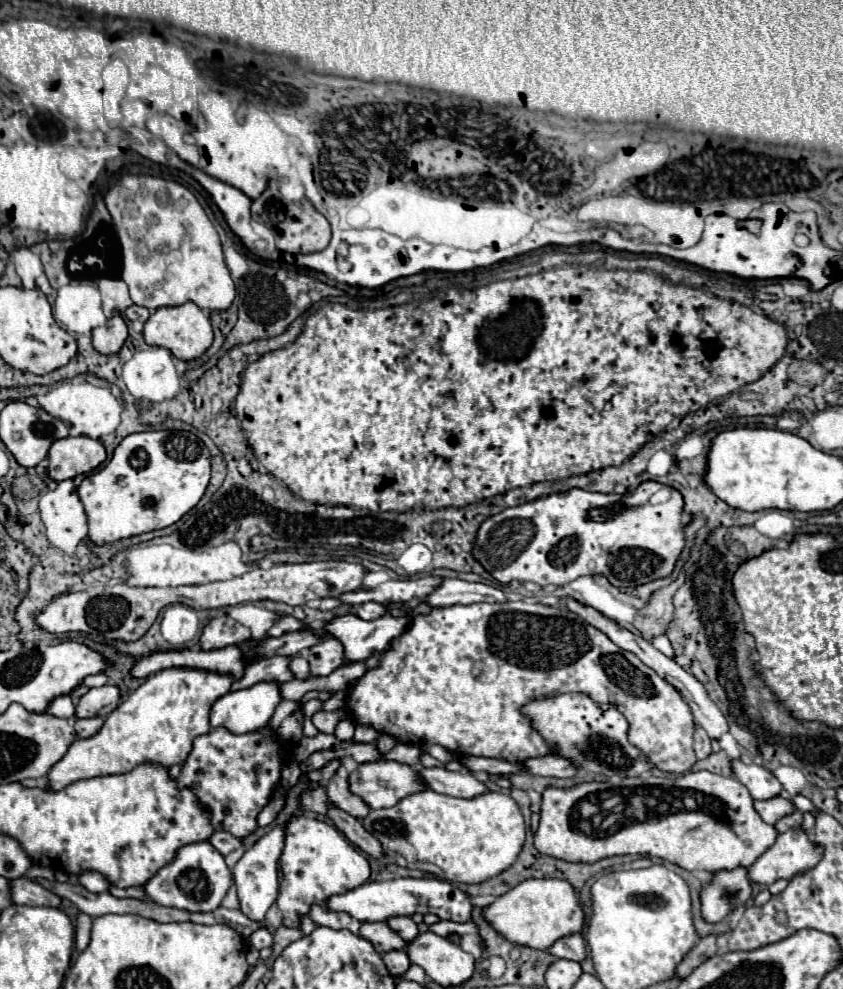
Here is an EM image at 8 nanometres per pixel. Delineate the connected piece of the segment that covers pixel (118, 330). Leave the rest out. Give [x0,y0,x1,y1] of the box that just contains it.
[91,314,129,354]

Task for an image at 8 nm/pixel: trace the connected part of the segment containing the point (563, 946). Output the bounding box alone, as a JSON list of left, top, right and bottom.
[547,934,587,962]

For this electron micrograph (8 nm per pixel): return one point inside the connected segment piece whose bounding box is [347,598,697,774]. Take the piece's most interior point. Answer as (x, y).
(458, 677)

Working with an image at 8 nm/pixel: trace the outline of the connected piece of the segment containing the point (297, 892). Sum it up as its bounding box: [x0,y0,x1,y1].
[277,814,371,928]

